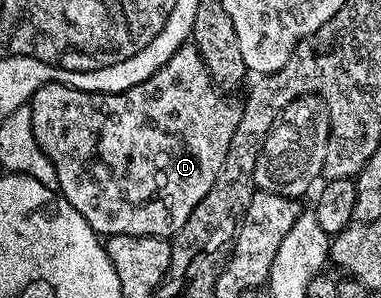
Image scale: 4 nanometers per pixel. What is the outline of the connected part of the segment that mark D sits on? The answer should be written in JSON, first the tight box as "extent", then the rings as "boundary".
{"extent":[30,44,242,240],"boundary":[[[185,44],[179,46],[174,56],[170,56],[170,60],[166,60],[166,64],[162,64],[162,68],[154,72],[154,76],[150,76],[134,88],[117,94],[91,94],[88,90],[76,90],[73,86],[67,86],[61,82],[48,82],[44,86],[39,86],[38,89],[33,90],[30,99],[34,140],[38,140],[38,148],[42,148],[42,152],[46,152],[46,156],[54,164],[54,172],[58,176],[59,193],[63,194],[70,204],[74,204],[78,212],[82,212],[86,224],[90,224],[90,228],[97,234],[101,236],[129,234],[168,240],[179,232],[182,224],[186,224],[186,220],[190,220],[190,212],[194,212],[198,200],[202,200],[202,196],[210,192],[214,180],[218,180],[218,172],[222,172],[222,164],[226,164],[228,145],[230,140],[234,140],[234,132],[238,128],[242,109],[239,101],[231,102],[228,98],[231,97],[221,93],[212,82],[210,72],[196,47],[192,44]]]}

